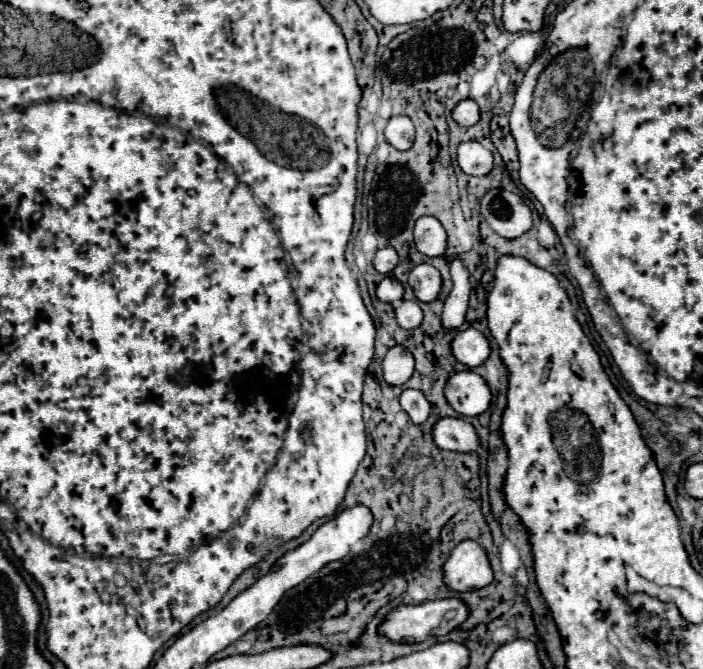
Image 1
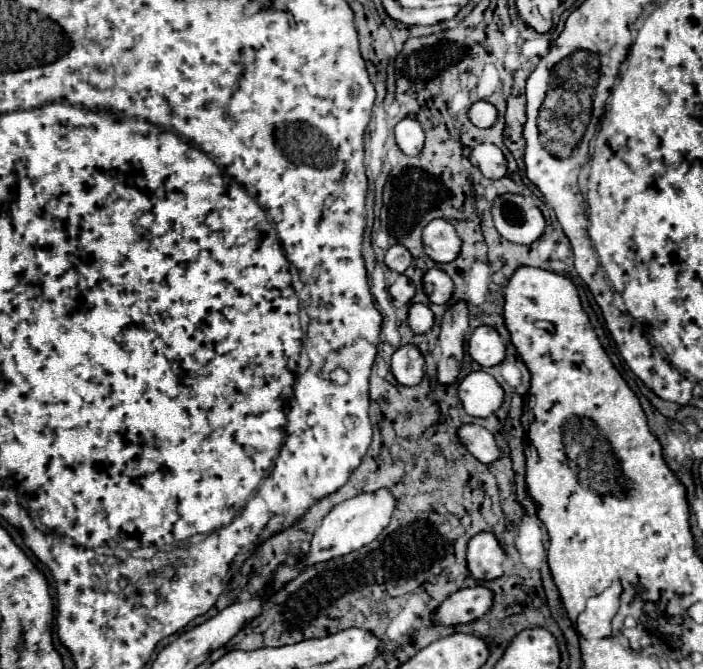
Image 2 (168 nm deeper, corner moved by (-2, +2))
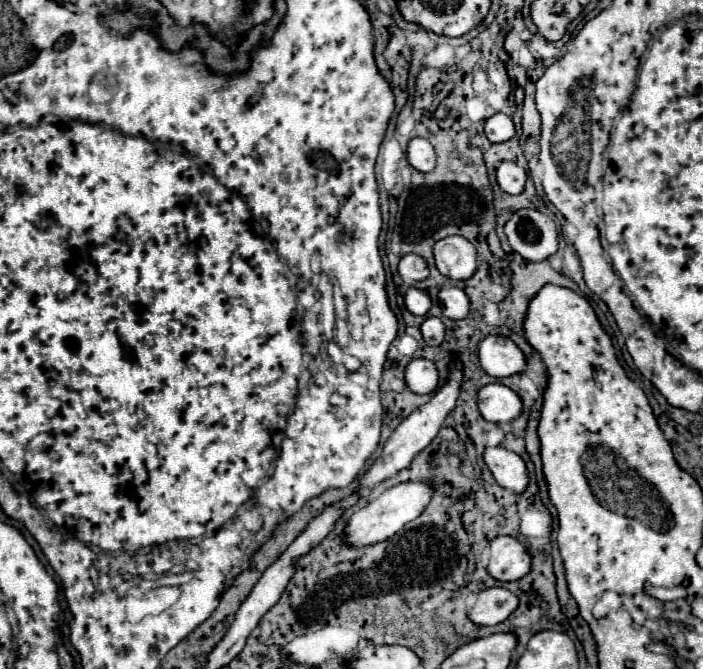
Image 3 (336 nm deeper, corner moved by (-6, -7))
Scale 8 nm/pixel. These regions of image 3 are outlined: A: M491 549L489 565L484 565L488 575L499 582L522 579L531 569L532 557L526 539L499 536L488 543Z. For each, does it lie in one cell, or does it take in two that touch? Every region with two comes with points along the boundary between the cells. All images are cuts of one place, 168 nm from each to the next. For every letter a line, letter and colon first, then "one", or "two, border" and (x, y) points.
A: one

